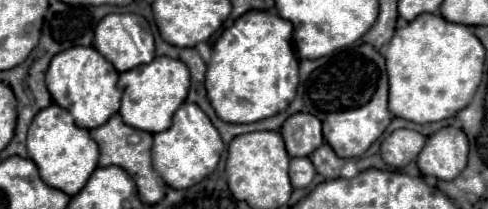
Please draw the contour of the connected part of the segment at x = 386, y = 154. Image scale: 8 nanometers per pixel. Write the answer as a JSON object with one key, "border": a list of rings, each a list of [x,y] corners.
{"border":[[[397,129],[381,143],[381,157],[391,167],[405,167],[415,161],[425,145],[425,137],[419,131]]]}

